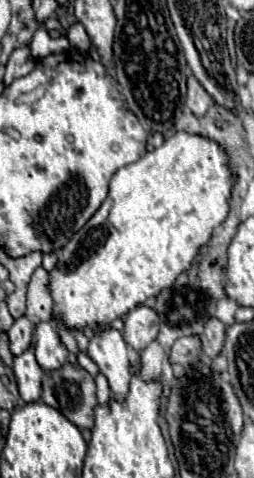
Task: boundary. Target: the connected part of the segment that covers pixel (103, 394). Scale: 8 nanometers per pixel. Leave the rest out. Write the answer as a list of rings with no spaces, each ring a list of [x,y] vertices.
[[[102,373],[96,377],[96,385],[98,385],[98,403],[100,405],[108,405],[110,397],[112,397],[112,391],[110,391],[108,381],[106,381],[106,377]]]

